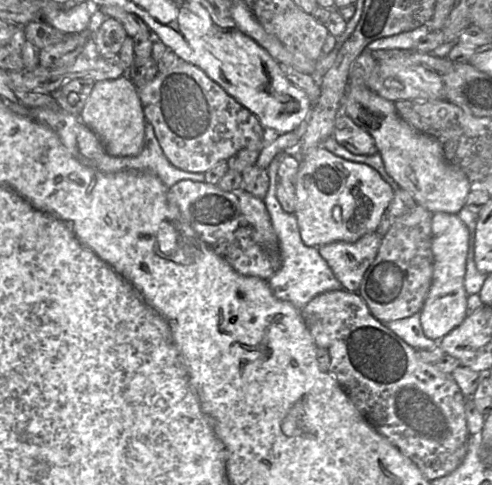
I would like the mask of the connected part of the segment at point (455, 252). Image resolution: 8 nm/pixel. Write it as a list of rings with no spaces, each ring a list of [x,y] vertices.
[[[437,212],[432,217],[434,268],[428,296],[420,311],[424,335],[439,343],[466,318],[468,294],[464,279],[468,254],[469,229],[457,214]]]

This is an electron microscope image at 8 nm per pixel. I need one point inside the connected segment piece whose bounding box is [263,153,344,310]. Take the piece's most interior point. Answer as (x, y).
(304, 274)

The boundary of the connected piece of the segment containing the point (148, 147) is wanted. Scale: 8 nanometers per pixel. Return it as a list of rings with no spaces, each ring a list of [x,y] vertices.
[[[147,121],[144,126],[144,146],[137,156],[118,157],[103,153],[95,164],[102,172],[150,173],[157,176],[168,188],[185,179],[205,182],[204,173],[184,171],[169,162],[157,140],[153,126]]]

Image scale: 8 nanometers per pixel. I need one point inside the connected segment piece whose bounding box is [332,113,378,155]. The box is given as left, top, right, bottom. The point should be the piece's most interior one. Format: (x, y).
(348, 134)

